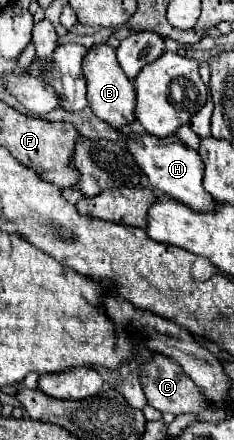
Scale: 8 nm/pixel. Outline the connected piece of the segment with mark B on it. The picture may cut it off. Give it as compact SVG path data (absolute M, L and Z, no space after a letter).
M110 44L92 46L86 54L86 60L82 62L82 72L88 86L88 104L98 118L112 124L114 128L122 128L124 124L134 120L136 92L132 82L126 78L126 74L122 74L122 68L118 66L116 60L116 50Z

